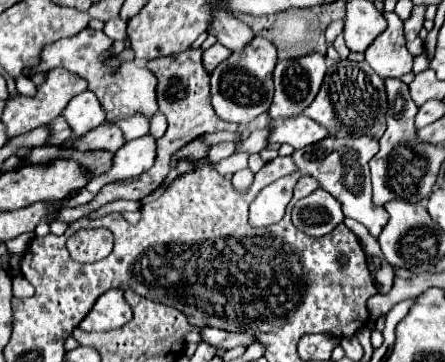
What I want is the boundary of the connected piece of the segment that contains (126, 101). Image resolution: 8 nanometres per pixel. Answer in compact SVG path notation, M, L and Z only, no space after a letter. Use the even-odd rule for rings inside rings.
M83 29L81 33L67 37L67 39L59 39L51 45L47 45L41 53L41 63L31 69L25 71L25 75L33 75L37 71L51 71L55 67L63 67L71 73L77 73L79 77L89 81L89 91L93 91L97 95L97 99L101 101L103 111L107 113L107 119L123 119L133 115L135 111L145 113L147 117L153 117L157 111L157 101L155 101L155 85L157 79L155 75L145 69L145 67L137 67L135 63L123 63L119 67L117 73L111 75L109 69L105 69L103 61L99 61L99 55L103 51L107 51L113 45L113 39L109 39L103 31L95 31L95 29Z

